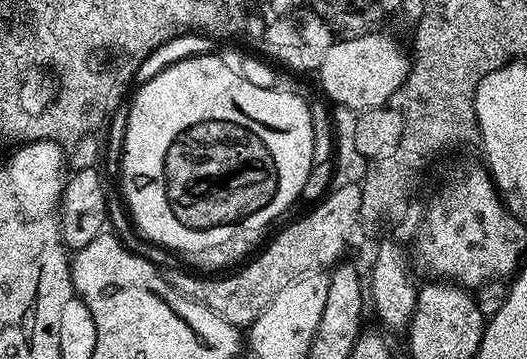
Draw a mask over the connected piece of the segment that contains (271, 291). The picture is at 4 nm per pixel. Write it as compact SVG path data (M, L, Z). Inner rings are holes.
M353 186L332 187L331 193L316 206L312 212L304 214L300 220L292 222L288 228L283 228L271 240L271 245L260 254L256 260L251 260L240 272L232 276L219 276L210 280L207 276L190 276L187 272L166 273L167 283L176 288L185 298L193 302L201 302L209 310L213 310L222 320L236 326L250 326L289 286L300 276L312 270L323 270L334 265L340 259L343 247L351 236L355 224L360 223L361 187Z

